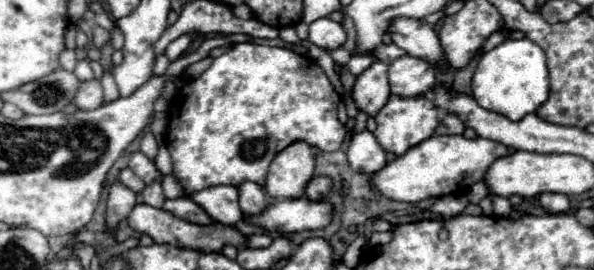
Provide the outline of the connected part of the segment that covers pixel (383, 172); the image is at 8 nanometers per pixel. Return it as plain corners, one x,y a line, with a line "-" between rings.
432,135
430,139
422,141
414,149
406,151
404,155
396,157
392,163
382,167
372,175
372,189
384,195
392,201
406,201
406,203
418,203
424,199
438,199
442,195
450,193
462,193
470,187
470,175
472,185
482,181
486,169
492,161
498,157
504,157
508,153
508,147
490,139
466,139
462,135
458,137
446,137
446,135

